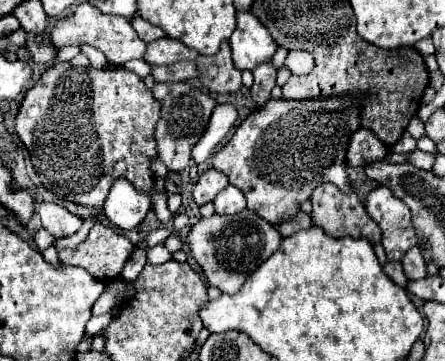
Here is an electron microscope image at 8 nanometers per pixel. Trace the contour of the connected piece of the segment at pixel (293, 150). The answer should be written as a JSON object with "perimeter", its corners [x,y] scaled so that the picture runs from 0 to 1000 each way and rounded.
{"perimeter":[[[800,258],[724,274],[607,274],[539,341],[521,385],[476,435],[476,457],[553,540],[557,579],[629,623],[661,601],[701,529],[733,501],[773,535],[791,529],[778,418],[791,368],[809,357],[809,307]]]}

